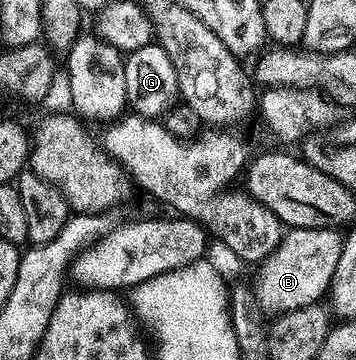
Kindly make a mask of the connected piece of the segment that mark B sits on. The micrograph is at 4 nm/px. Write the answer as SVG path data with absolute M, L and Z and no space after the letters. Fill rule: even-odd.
M335 226L331 227L293 227L285 230L284 240L278 249L265 259L260 271L260 285L256 287L257 298L263 308L268 307L275 313L283 313L303 306L317 304L329 294L334 269L338 269L338 263L304 263L306 251L310 251L310 245L314 245L310 239L314 237L332 237L337 231Z

